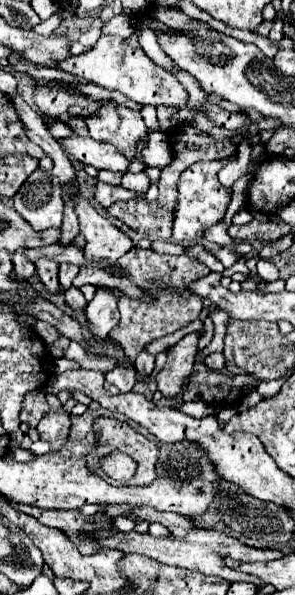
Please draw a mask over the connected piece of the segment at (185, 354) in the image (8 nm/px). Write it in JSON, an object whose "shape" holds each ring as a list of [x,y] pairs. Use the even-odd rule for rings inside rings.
{"shape":[[[199,332],[187,334],[167,352],[167,362],[163,370],[155,376],[157,390],[165,398],[175,398],[177,394],[183,392],[183,384],[193,372],[193,362],[197,356],[197,340],[199,340]]]}

